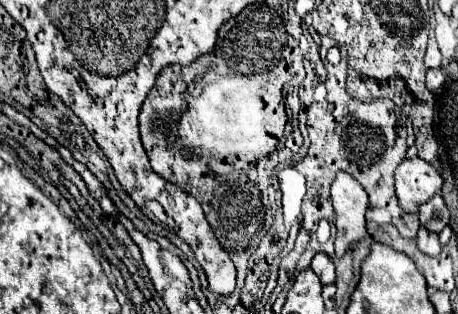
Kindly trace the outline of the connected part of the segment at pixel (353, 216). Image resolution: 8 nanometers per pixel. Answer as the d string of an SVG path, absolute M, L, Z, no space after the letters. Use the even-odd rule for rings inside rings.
M339 171L331 183L331 199L337 227L335 253L341 257L353 243L367 237L365 213L369 209L369 197L357 179Z

